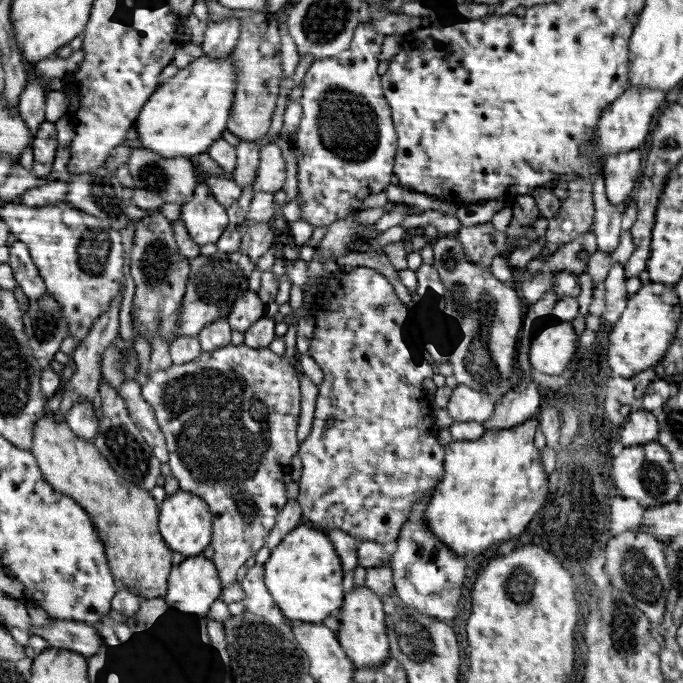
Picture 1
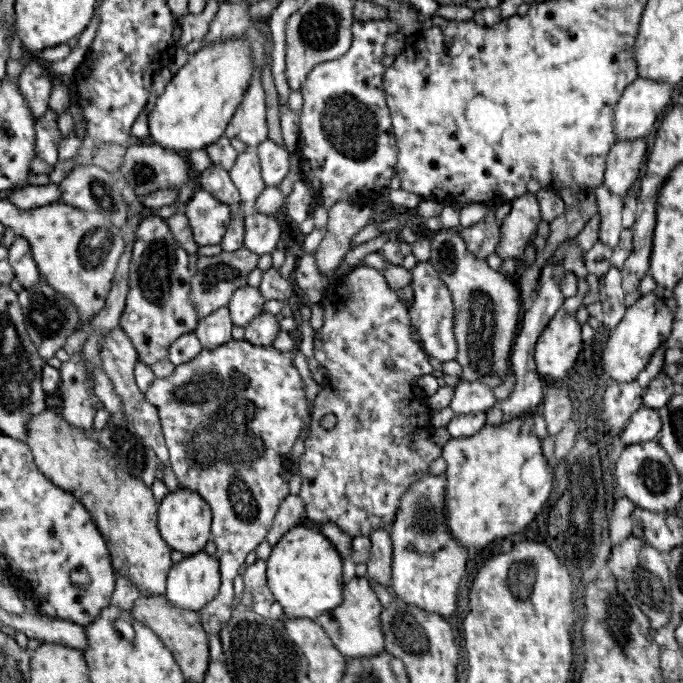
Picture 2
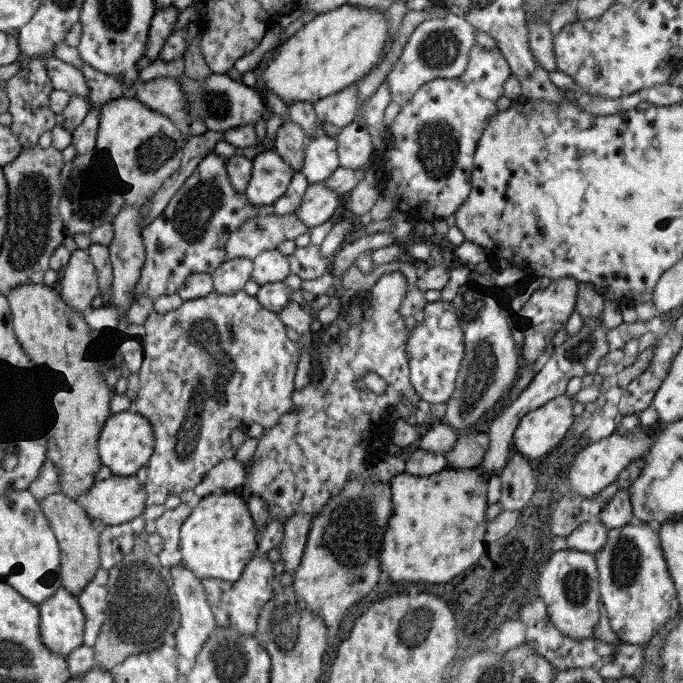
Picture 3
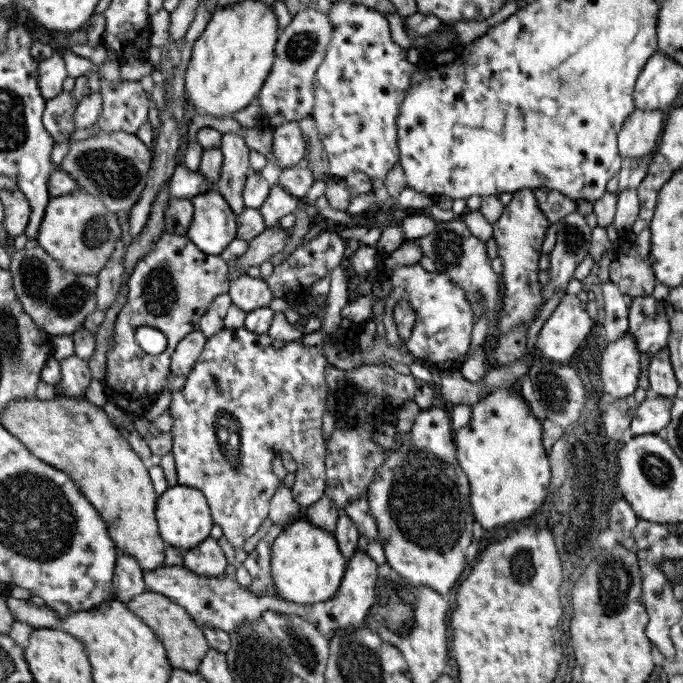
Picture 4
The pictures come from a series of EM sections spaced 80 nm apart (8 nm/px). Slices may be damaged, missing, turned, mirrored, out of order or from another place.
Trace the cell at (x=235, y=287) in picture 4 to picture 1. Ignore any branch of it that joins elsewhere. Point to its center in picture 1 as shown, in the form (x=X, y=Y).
(x=246, y=309)

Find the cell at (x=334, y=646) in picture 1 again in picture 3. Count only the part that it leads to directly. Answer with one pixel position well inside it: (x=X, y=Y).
(x=197, y=623)

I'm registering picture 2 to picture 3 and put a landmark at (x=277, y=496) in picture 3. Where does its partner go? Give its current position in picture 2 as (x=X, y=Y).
(x=343, y=509)

